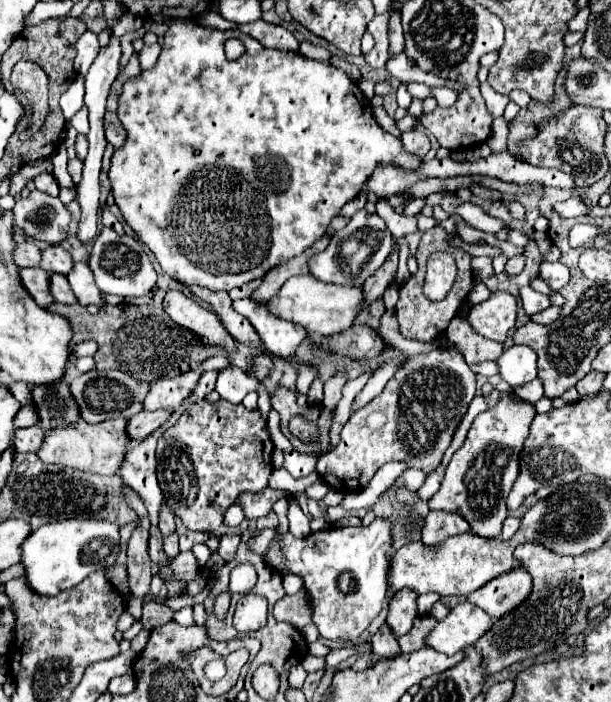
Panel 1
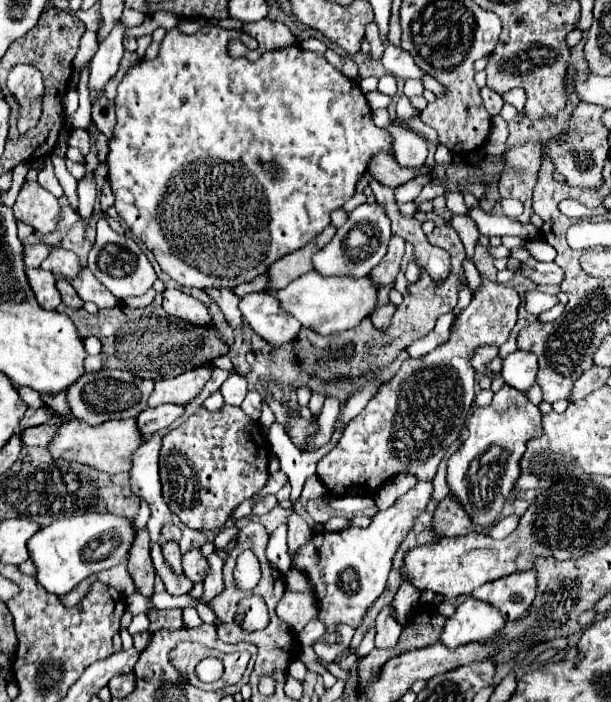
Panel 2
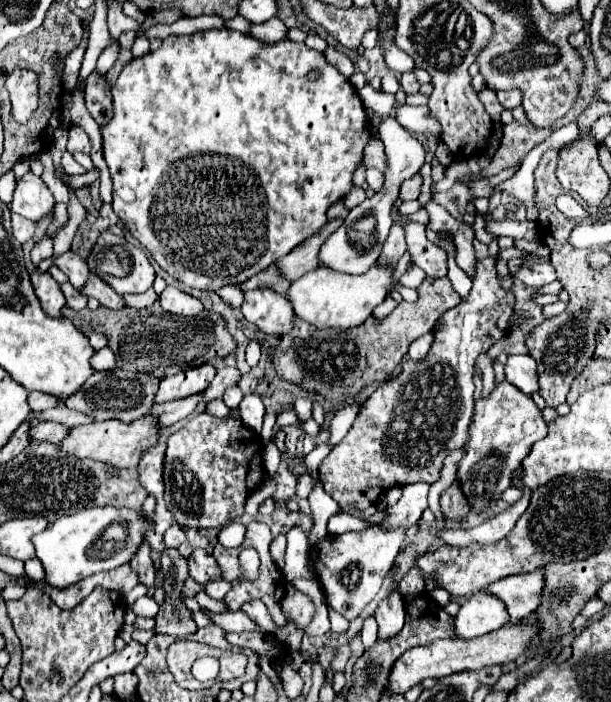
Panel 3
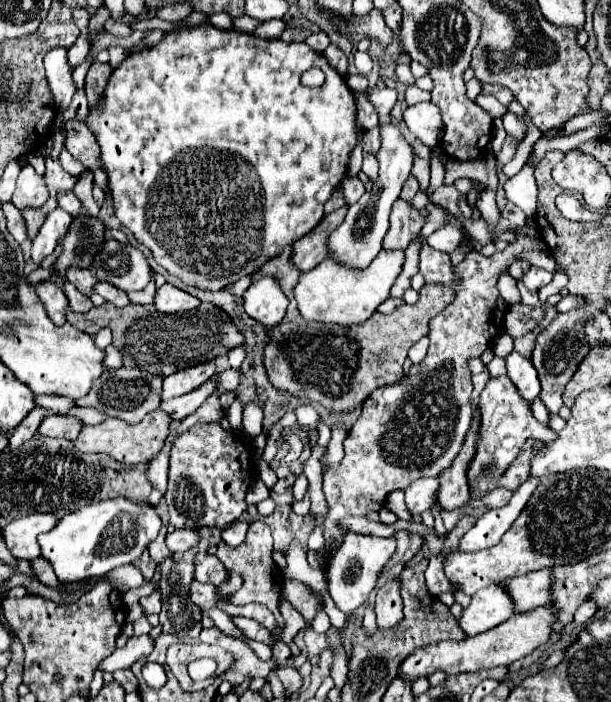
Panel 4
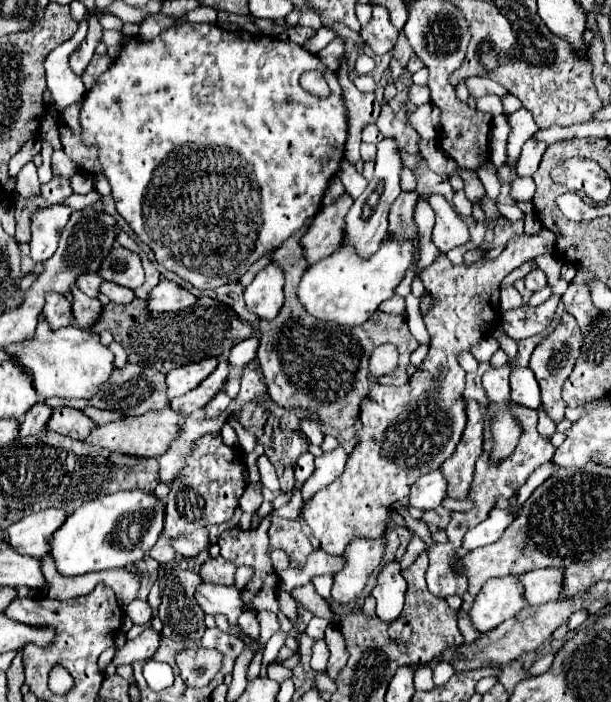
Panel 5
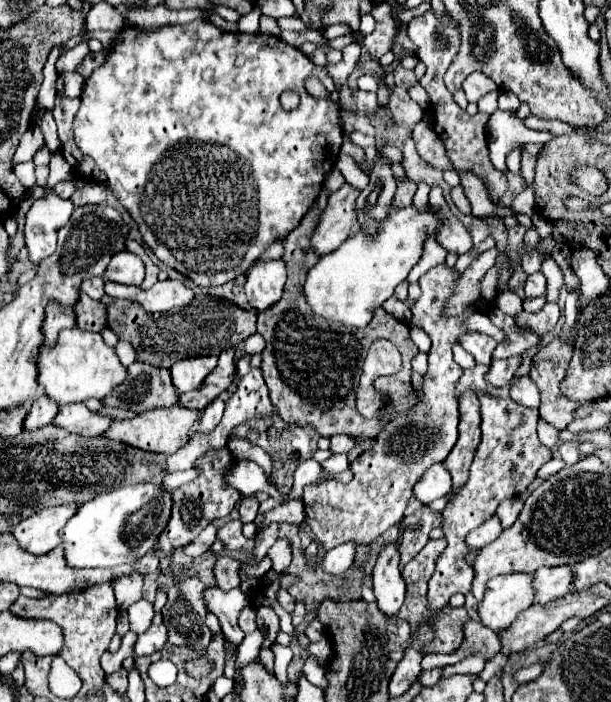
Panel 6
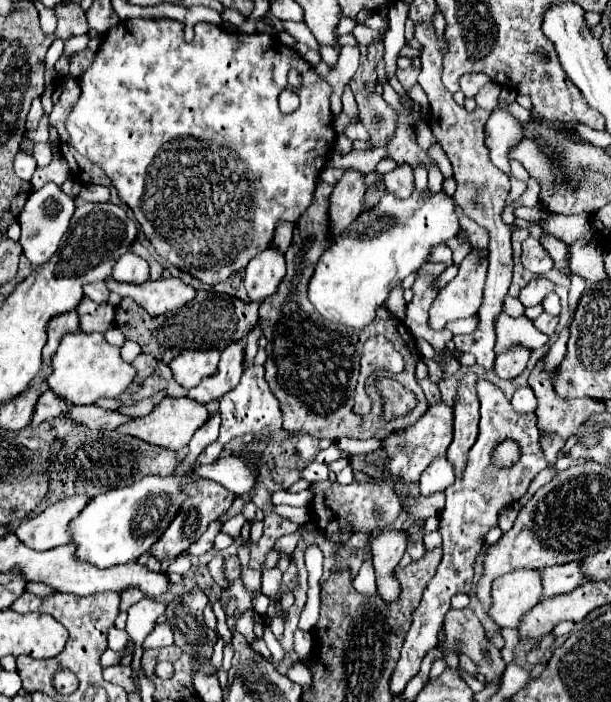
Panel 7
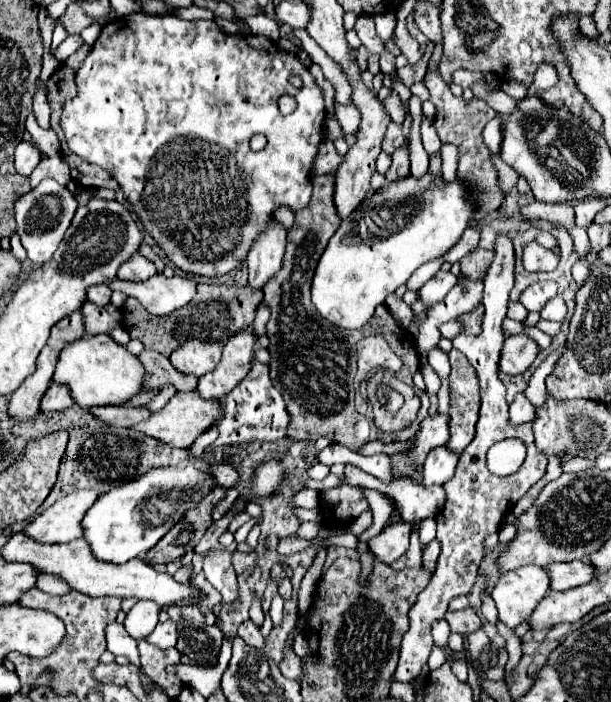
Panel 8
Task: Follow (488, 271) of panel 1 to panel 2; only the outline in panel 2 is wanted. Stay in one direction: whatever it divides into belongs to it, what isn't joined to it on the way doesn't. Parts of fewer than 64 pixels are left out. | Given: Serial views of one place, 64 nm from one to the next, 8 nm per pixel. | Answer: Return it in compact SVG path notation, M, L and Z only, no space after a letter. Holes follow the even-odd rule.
M453 214L450 220L451 224L464 245L466 257L473 261L474 247L480 236L475 223L466 215Z

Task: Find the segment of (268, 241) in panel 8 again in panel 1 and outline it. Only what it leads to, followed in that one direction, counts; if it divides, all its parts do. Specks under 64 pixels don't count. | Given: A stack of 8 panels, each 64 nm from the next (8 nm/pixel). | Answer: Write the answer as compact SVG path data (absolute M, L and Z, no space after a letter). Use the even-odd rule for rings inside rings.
M244 298L244 300L234 300L232 306L238 314L250 320L258 336L262 338L266 350L282 360L290 360L296 348L308 340L308 332L304 328L288 324L284 320L276 320L276 316L268 316L264 304L256 304L254 300Z

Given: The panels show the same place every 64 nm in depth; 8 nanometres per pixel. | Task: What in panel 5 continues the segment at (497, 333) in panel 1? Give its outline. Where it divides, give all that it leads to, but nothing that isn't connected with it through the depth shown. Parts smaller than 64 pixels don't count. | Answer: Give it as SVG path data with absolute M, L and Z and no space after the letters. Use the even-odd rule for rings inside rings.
M540 230L538 234L516 234L508 240L508 246L502 250L498 258L480 258L476 264L460 264L454 266L446 254L440 254L430 266L426 266L420 272L420 280L424 282L424 288L432 292L436 298L434 308L424 314L424 324L430 334L430 352L426 360L420 364L420 368L410 376L408 384L404 388L396 386L380 386L373 383L370 394L362 400L360 404L360 428L356 430L358 444L354 450L348 454L348 462L344 472L326 488L318 490L312 500L304 508L304 522L310 526L312 536L316 536L322 542L322 550L328 554L340 554L346 546L348 540L356 536L366 536L366 538L380 538L386 530L384 522L388 520L388 512L394 512L396 502L408 504L408 492L410 486L428 472L438 470L456 450L464 426L466 426L466 404L464 404L464 378L466 372L458 364L460 352L476 346L482 338L486 338L498 324L500 324L500 284L506 274L510 274L514 268L520 264L536 258L538 254L552 252L552 232Z

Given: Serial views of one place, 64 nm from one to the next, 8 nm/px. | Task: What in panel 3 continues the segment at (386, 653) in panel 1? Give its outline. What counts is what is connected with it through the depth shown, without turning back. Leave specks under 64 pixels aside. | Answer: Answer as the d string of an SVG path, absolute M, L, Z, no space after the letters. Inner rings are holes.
M390 594L388 598L384 598L376 612L374 612L374 618L378 622L378 640L390 640L394 638L402 626L404 626L404 618L406 618L406 612L404 612L404 600L400 594Z

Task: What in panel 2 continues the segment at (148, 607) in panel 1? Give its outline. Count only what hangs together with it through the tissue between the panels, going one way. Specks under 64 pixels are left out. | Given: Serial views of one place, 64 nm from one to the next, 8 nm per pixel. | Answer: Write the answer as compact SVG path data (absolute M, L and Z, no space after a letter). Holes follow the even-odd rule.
M150 608L146 616L150 618L150 632L156 632L160 628L182 628L182 610Z

